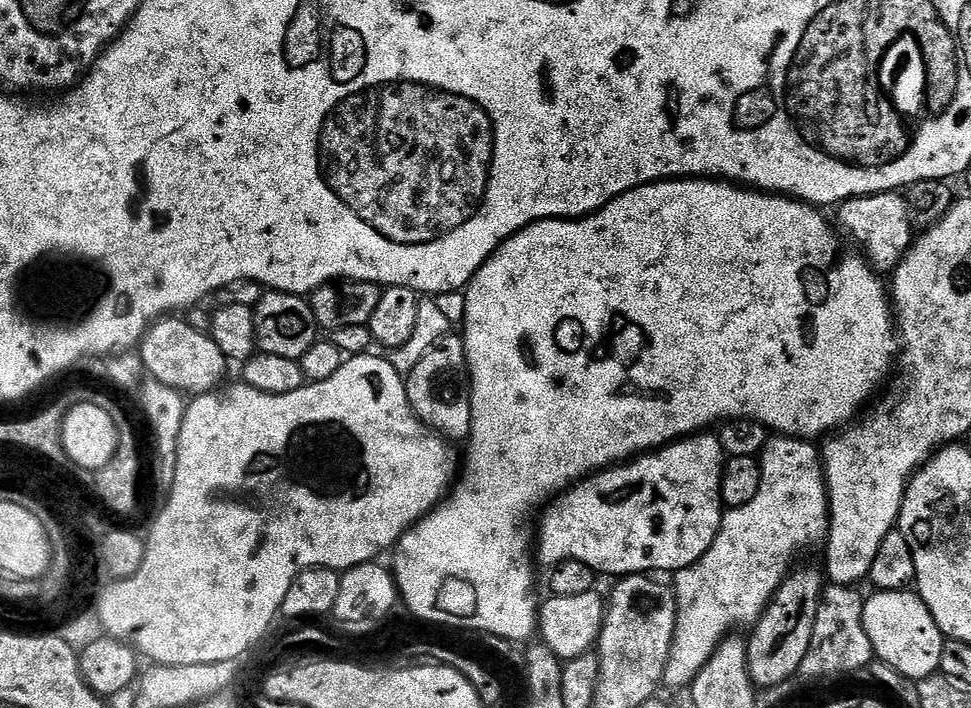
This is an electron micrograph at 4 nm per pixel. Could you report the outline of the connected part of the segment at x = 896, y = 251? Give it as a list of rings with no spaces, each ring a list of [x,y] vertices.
[[[879,192],[873,196],[859,196],[853,200],[846,200],[839,205],[838,212],[841,226],[864,247],[863,255],[877,273],[891,273],[912,246],[912,219],[908,213],[908,201],[900,192]]]

